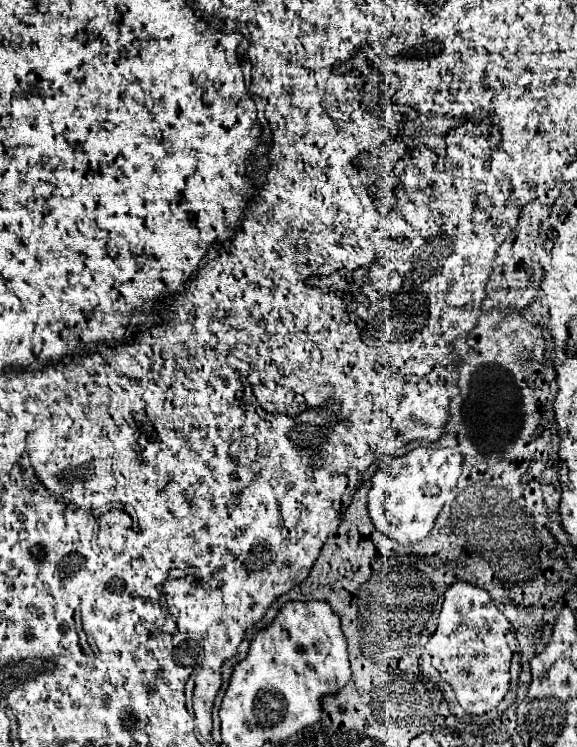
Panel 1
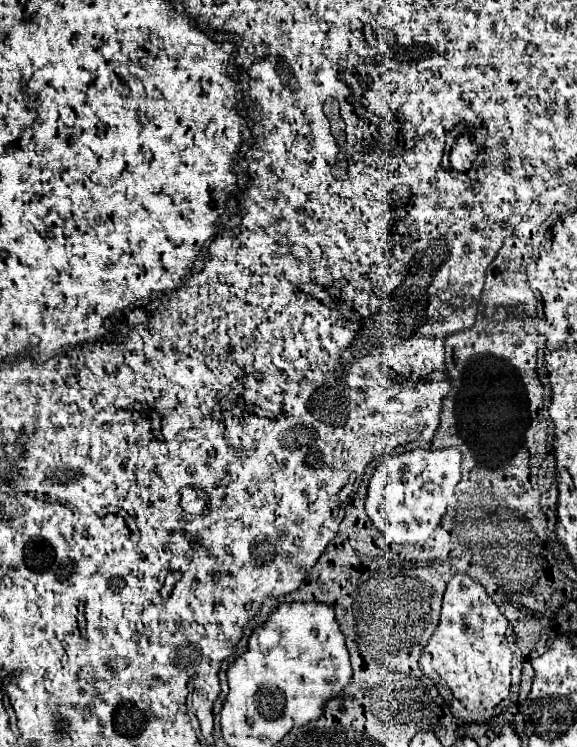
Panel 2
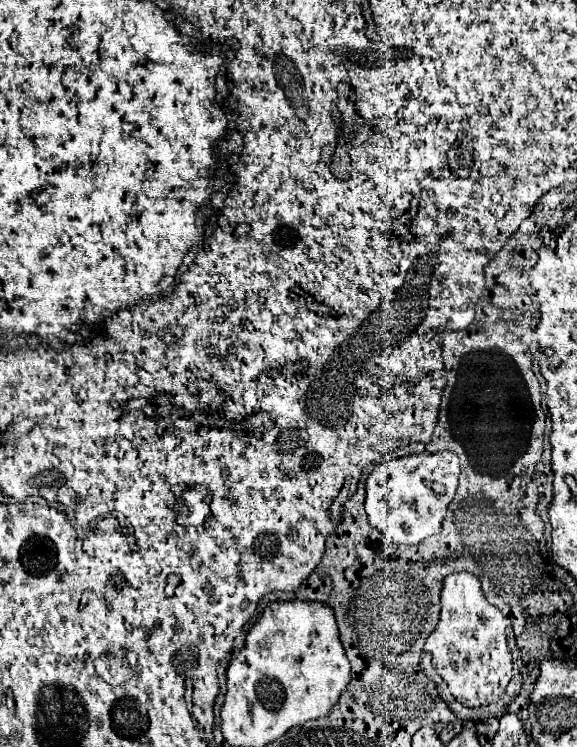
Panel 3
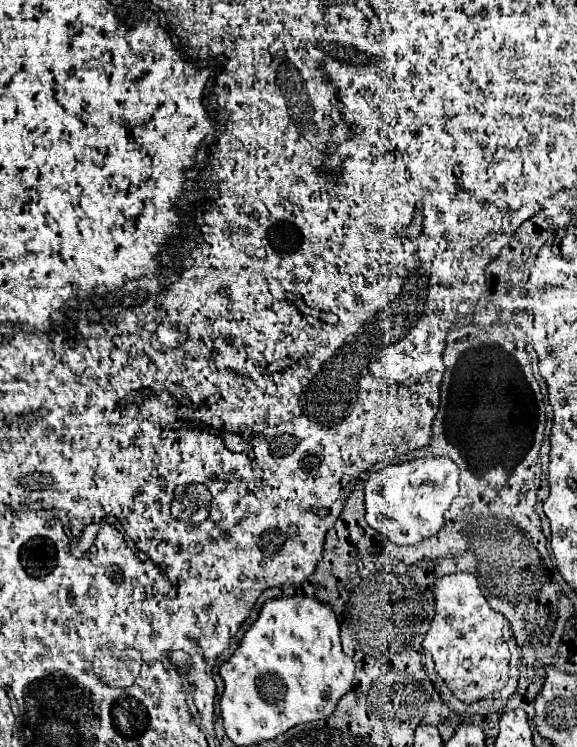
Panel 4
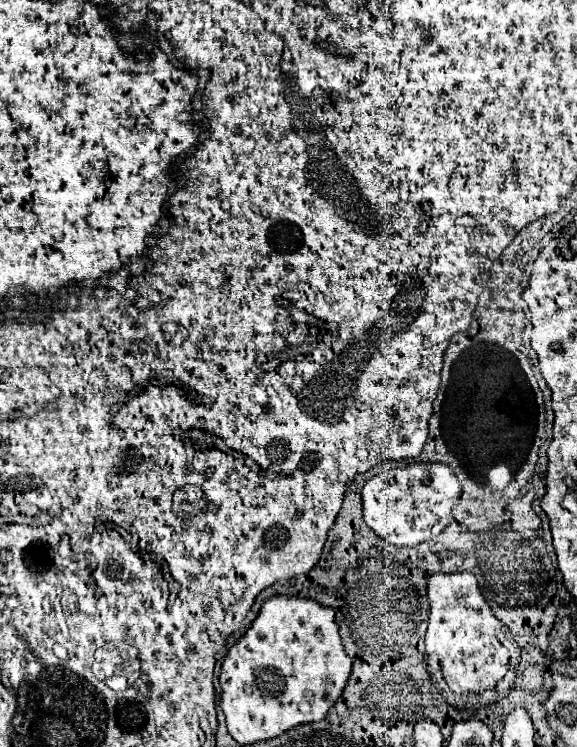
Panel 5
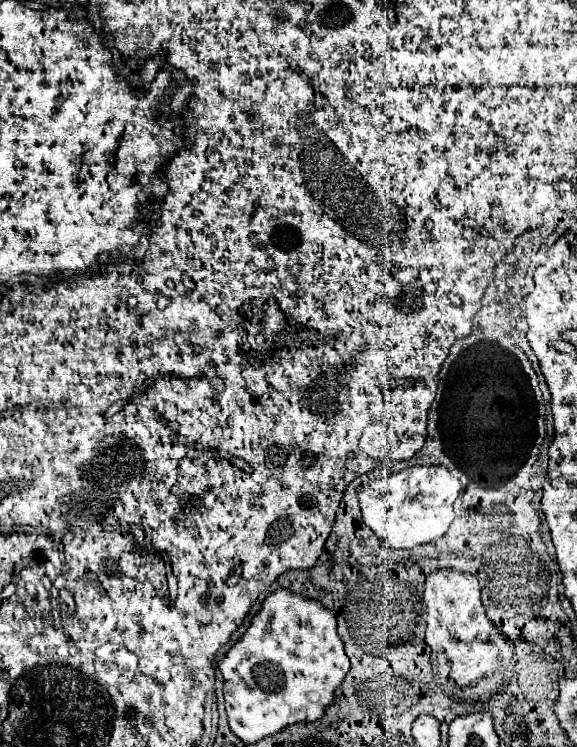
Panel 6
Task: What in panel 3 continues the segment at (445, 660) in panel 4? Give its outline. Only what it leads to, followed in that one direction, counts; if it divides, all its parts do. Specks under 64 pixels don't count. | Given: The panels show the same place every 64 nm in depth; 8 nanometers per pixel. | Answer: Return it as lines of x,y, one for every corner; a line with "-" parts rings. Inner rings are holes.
470,572
450,574
444,580
444,588
440,594
440,622
436,630
428,636
424,650
432,654
432,662
436,672
448,684
452,696
468,708
482,708
488,706
504,696
506,686
512,678
512,652
508,648
508,634
510,634
510,620
496,610
484,596
480,588
480,580

